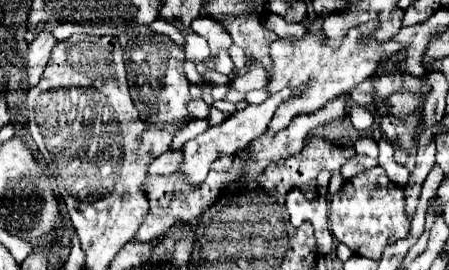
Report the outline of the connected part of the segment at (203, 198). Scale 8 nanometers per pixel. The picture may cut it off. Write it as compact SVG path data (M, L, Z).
M235 157L235 163L233 163L229 173L213 173L211 171L209 177L205 179L205 185L197 185L197 187L185 185L185 181L177 181L177 173L167 175L167 177L147 177L143 189L145 189L145 195L149 199L149 213L147 213L145 221L141 223L141 227L137 229L133 241L145 243L145 241L151 241L153 237L165 233L177 221L195 221L201 215L201 211L217 199L221 189L229 181L237 179L237 175L239 175L239 159Z

